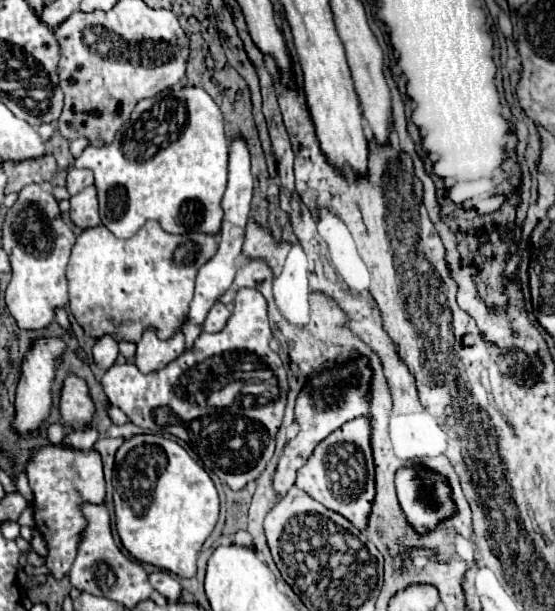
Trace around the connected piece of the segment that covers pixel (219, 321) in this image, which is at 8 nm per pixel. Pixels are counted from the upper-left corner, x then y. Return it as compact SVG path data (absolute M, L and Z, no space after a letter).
M217 301L217 305L213 305L213 309L211 309L209 315L207 315L207 319L205 319L205 323L203 323L203 329L205 329L207 333L217 333L217 331L221 331L221 329L225 327L229 315L231 315L231 309L229 309L227 305L223 305L221 301Z

